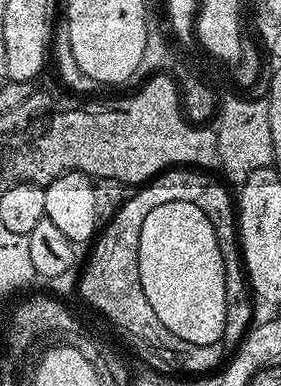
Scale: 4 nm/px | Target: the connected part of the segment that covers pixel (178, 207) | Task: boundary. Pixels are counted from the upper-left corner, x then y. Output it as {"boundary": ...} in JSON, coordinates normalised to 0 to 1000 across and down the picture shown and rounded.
{"boundary":[[[651,523],[573,526],[573,536],[544,536],[505,580],[491,650],[495,710],[509,715],[523,764],[609,852],[680,883],[751,883],[769,865],[794,865],[804,847],[801,692],[758,585],[712,539]]]}

